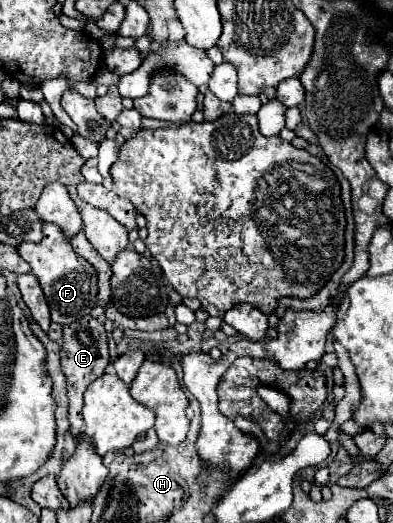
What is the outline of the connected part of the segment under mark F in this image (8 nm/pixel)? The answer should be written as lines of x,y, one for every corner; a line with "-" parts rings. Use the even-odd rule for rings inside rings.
43,223
43,241
23,243
17,249
21,257
31,265
33,275
41,283
47,305
51,309
51,321
59,325
69,325
89,315
89,311
97,305
97,271
73,251
71,243
63,237
59,227
51,223

